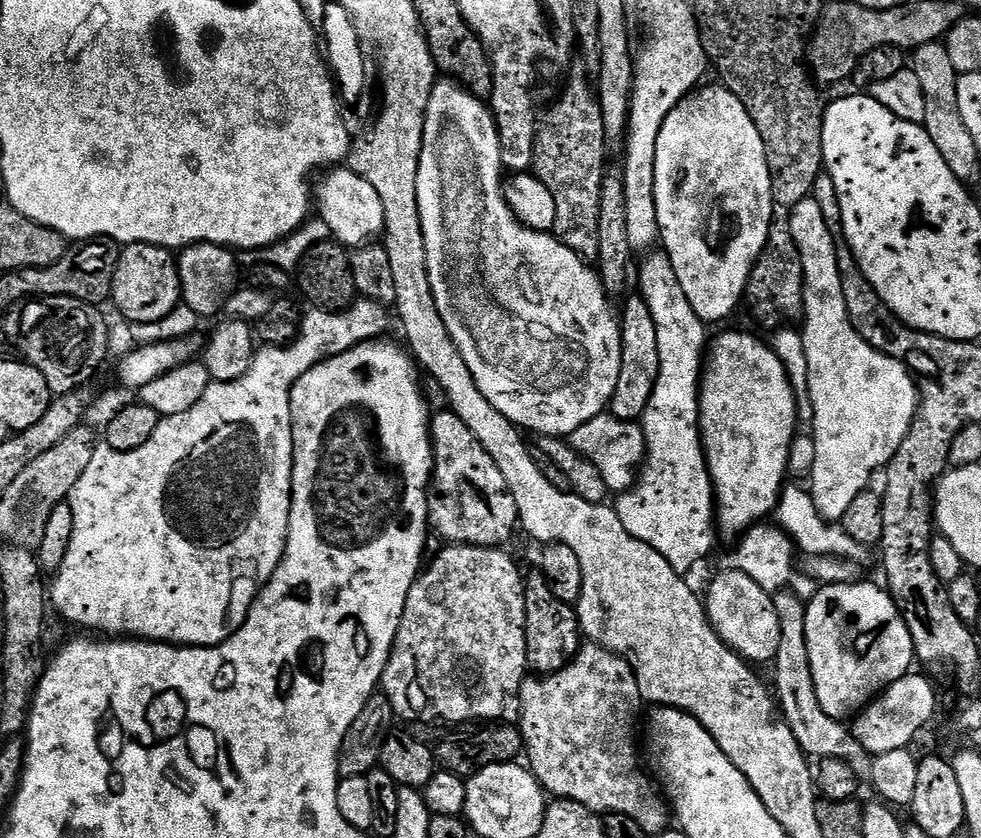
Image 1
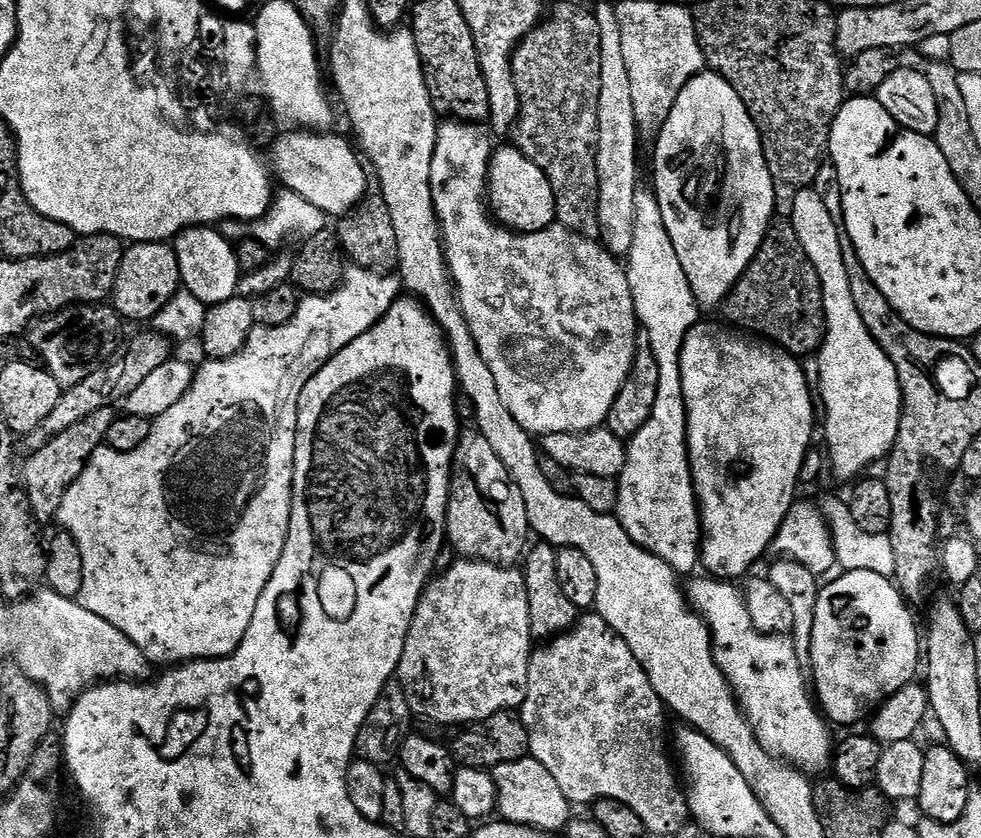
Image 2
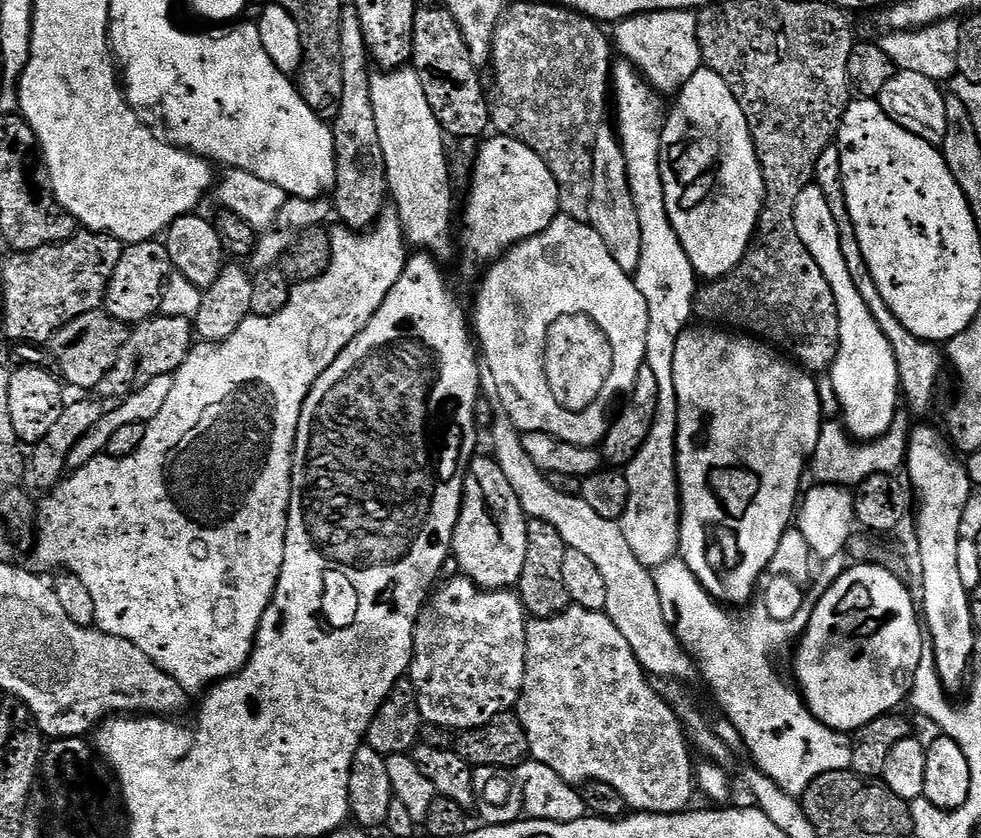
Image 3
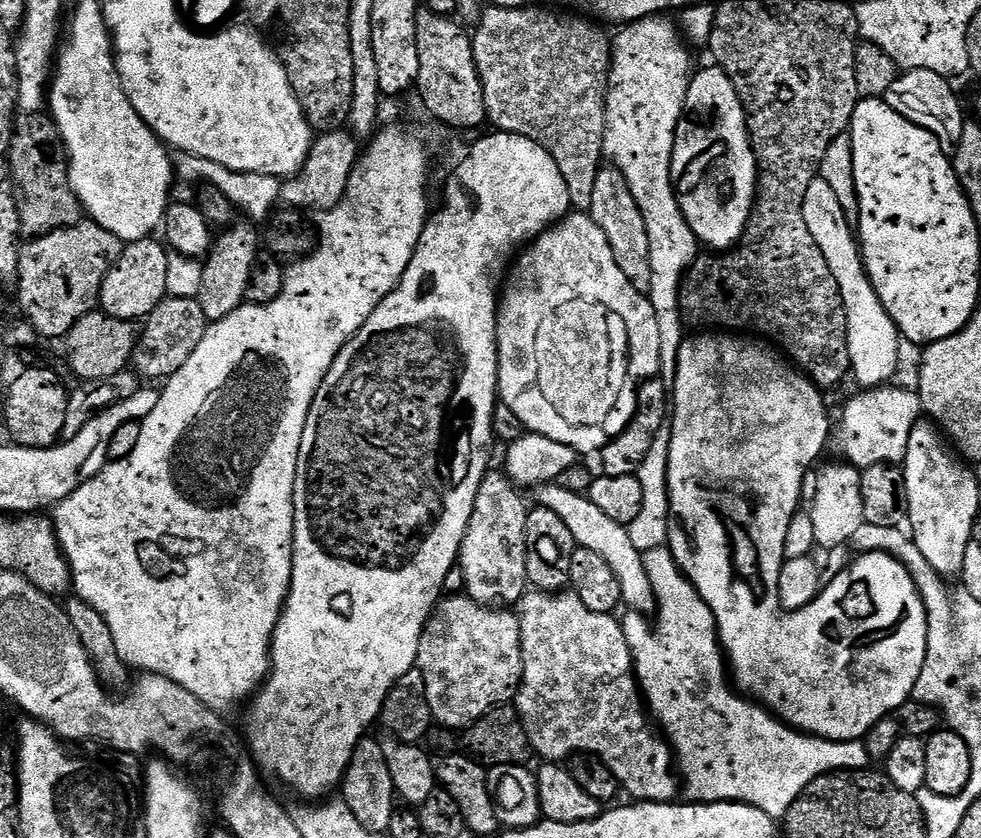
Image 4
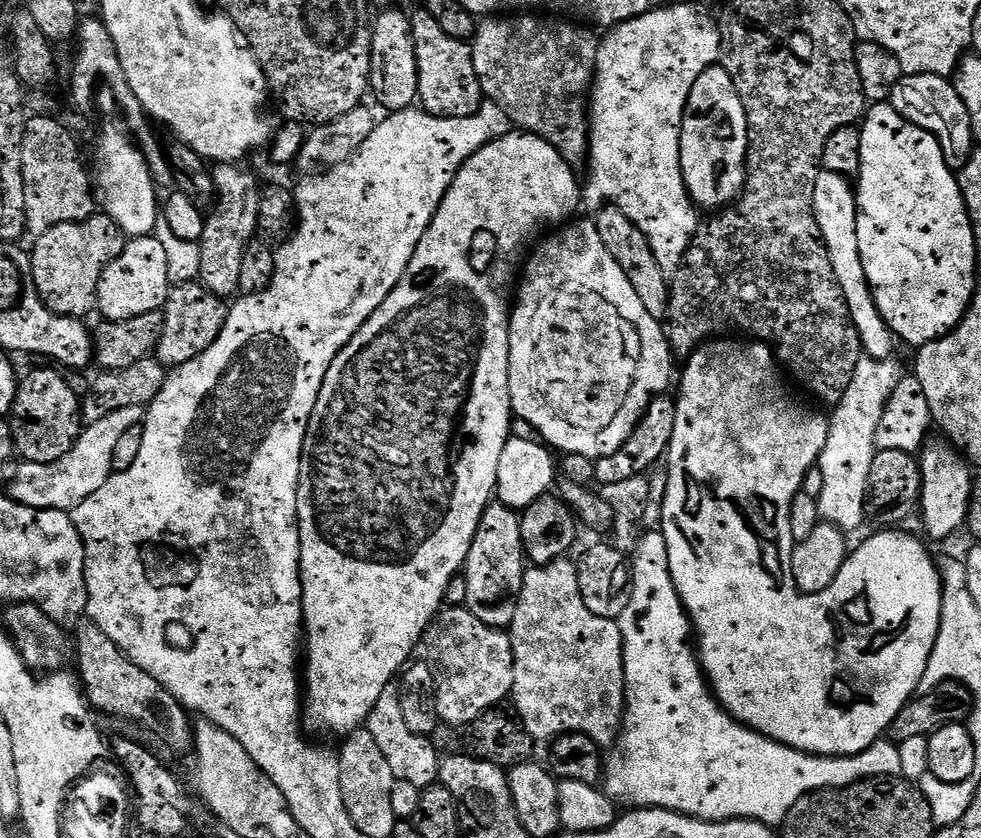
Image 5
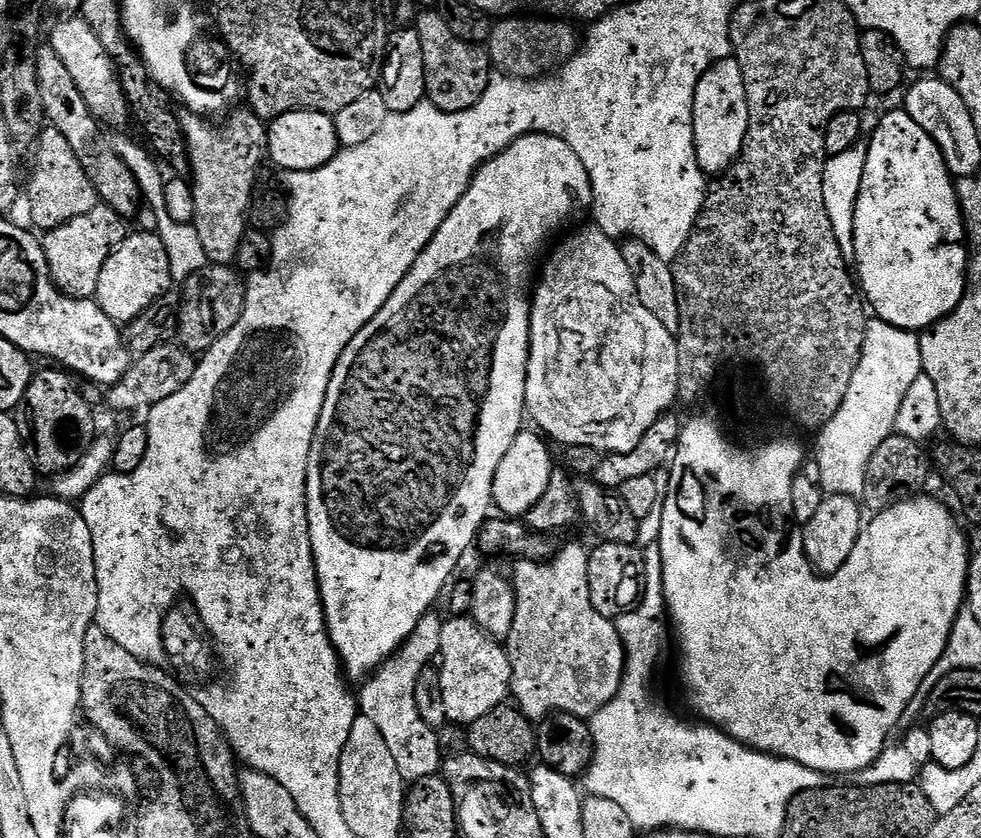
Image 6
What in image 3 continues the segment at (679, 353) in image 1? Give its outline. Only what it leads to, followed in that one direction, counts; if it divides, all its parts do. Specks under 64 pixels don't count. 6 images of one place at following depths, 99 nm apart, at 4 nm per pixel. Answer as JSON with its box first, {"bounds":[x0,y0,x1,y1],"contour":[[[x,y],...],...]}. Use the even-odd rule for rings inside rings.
{"bounds":[610,62,698,570],"contour":[[[620,62],[613,67],[610,77],[610,92],[614,97],[614,108],[616,104],[616,120],[614,119],[615,127],[618,129],[620,138],[620,145],[626,154],[626,170],[630,178],[630,190],[634,194],[634,206],[638,210],[638,222],[642,226],[642,258],[638,270],[634,274],[634,279],[638,290],[642,294],[642,298],[646,298],[648,303],[648,333],[646,334],[646,350],[644,351],[644,359],[646,366],[650,370],[654,370],[654,378],[658,378],[658,410],[656,411],[656,418],[654,426],[650,430],[650,434],[646,438],[646,442],[642,446],[642,450],[638,450],[638,454],[630,461],[626,469],[628,478],[628,485],[630,486],[630,498],[628,505],[624,511],[624,515],[620,517],[618,523],[622,534],[626,538],[626,543],[630,546],[630,550],[634,550],[634,558],[638,558],[638,562],[642,562],[642,566],[646,566],[649,570],[662,566],[662,562],[670,562],[677,559],[680,551],[680,485],[676,483],[676,391],[674,390],[674,346],[678,342],[678,338],[682,335],[685,328],[689,327],[690,321],[694,316],[694,301],[698,291],[698,277],[696,271],[692,269],[690,258],[686,254],[686,250],[682,250],[682,242],[678,238],[678,234],[674,230],[674,226],[668,217],[666,210],[666,198],[664,197],[664,190],[662,188],[662,174],[660,173],[660,139],[664,133],[664,122],[666,119],[666,108],[660,105],[662,100],[661,93],[657,92],[631,64],[627,62]]]}

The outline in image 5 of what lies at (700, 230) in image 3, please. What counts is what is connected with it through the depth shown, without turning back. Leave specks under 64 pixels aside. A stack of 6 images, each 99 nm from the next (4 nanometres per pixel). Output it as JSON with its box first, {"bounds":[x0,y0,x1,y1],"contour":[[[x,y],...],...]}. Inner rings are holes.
{"bounds":[680,66,748,210],"contour":[[[713,66],[694,82],[680,127],[680,169],[692,203],[708,210],[729,207],[743,189],[747,163],[748,115],[730,74]]]}

